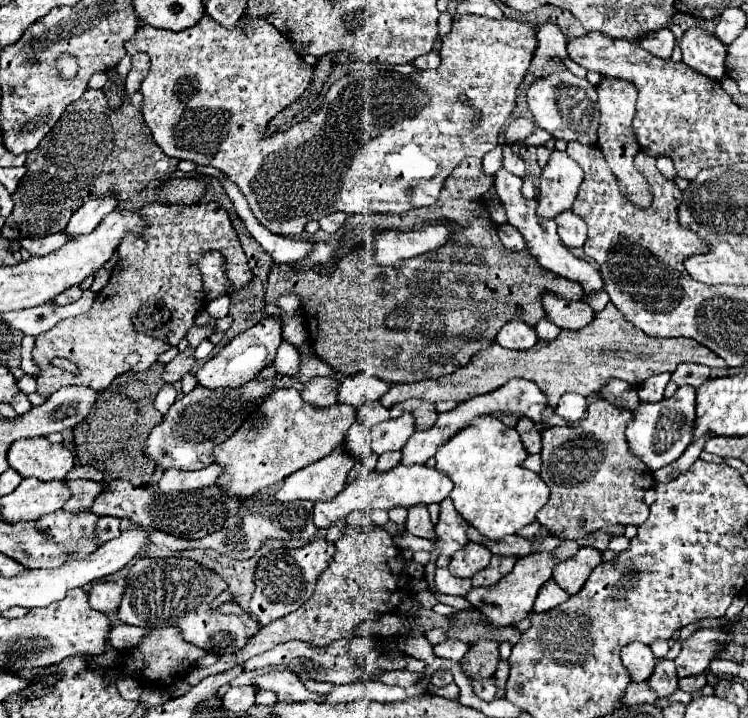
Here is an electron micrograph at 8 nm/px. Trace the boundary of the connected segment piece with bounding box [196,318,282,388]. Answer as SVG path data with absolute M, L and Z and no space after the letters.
M264 318L250 330L232 338L216 356L212 356L202 368L198 368L196 380L204 388L226 388L226 386L238 388L238 386L254 380L262 372L262 368L266 368L268 356L270 356L270 364L274 362L274 356L276 356L276 350L280 344L282 344L280 318Z

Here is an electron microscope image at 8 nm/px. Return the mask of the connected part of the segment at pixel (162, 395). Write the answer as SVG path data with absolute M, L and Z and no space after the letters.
M164 384L162 390L158 392L156 400L154 400L154 406L156 406L156 410L158 410L160 414L166 414L168 408L174 404L174 400L176 400L176 390L174 390L174 386L172 386L172 384Z

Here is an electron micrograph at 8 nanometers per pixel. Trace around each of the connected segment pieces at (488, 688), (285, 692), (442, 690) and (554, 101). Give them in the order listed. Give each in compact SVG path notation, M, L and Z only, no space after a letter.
M492 676L490 680L482 682L482 680L476 680L476 678L470 678L470 684L472 684L472 690L478 698L486 700L486 702L492 702L496 698L496 692L498 692L498 686L496 686L496 676Z
M270 670L254 678L254 684L262 690L272 690L278 694L278 702L322 702L322 696L310 692L300 678L290 670Z
M430 682L428 688L434 696L442 696L442 698L448 698L448 700L458 700L458 696L460 696L460 690L458 690L456 684L435 687Z
M570 70L552 72L548 76L536 78L528 90L528 108L536 120L536 124L548 130L554 138L566 142L580 142L580 144L596 144L596 128L598 128L598 96L596 88L586 80L574 76Z

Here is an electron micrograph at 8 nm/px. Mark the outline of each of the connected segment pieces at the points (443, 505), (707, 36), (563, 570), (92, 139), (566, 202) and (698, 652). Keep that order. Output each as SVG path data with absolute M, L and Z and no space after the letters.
M450 498L440 502L440 520L434 526L438 538L432 540L438 554L452 556L454 552L458 552L468 542L468 536L466 536L468 528L470 524L456 512Z
M688 28L680 38L680 50L684 64L696 72L720 80L726 74L726 56L728 46L722 44L714 34L702 28Z
M582 546L572 558L554 566L554 580L570 594L576 594L588 580L590 572L602 562L602 552L590 546Z
M86 88L72 110L64 112L52 132L26 158L26 174L12 194L14 210L8 216L2 236L8 240L40 238L64 230L72 212L88 196L98 196L104 188L116 188L120 200L128 200L144 190L152 180L176 172L180 160L164 156L150 136L142 112L130 100L118 110L108 108L104 90Z
M554 150L540 174L540 194L538 194L540 216L556 218L560 212L572 208L580 184L582 184L580 166L566 152Z
M702 628L694 632L680 650L676 662L676 674L678 678L702 674L708 670L708 664L712 662L718 642L730 642L732 636L724 634L720 628Z

